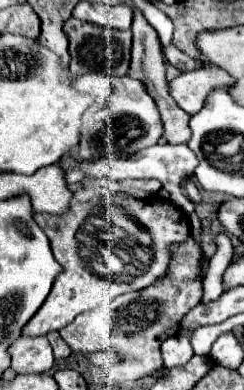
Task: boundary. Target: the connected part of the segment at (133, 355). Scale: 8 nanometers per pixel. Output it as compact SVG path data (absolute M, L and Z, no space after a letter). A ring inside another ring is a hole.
M189 235L183 243L171 245L171 261L169 269L163 277L159 277L151 287L141 291L123 293L109 309L97 307L77 315L67 327L59 329L61 339L79 353L93 353L93 351L113 351L119 355L129 357L131 361L143 365L145 373L153 373L163 365L161 361L161 343L173 335L177 335L177 325L187 311L191 311L203 295L201 287L201 247Z

